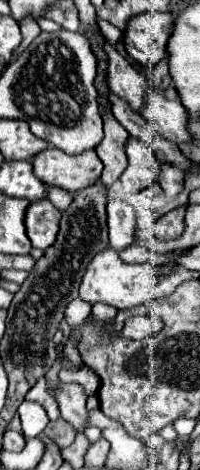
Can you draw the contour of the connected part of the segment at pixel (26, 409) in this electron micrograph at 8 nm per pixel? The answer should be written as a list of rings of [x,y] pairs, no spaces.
[[[24,401],[20,405],[20,419],[22,419],[22,433],[26,439],[38,437],[48,425],[46,411],[38,403],[30,403],[30,401]]]

